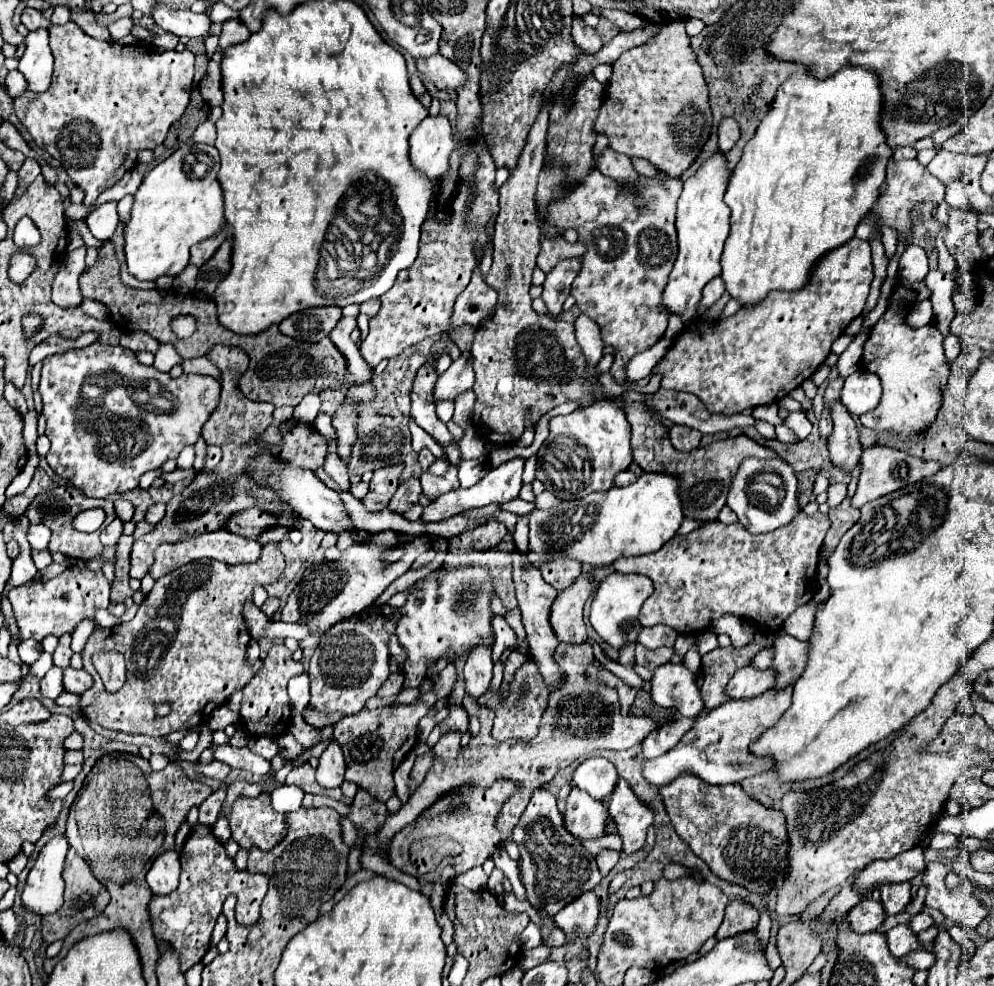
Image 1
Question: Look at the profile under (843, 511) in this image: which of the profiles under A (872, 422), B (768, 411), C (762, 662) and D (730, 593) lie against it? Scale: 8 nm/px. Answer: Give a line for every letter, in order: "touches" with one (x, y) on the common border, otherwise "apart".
A: apart
B: apart
C: apart
D: touches (826, 533)

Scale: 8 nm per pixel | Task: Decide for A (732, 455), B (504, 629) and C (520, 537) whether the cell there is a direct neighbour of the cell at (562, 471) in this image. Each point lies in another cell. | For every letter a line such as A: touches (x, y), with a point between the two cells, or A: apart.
A: touches (627, 421)
B: apart
C: apart

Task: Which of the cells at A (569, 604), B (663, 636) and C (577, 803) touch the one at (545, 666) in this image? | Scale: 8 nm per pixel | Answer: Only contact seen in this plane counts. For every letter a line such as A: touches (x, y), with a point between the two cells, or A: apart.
A: touches (550, 621)
B: apart
C: apart

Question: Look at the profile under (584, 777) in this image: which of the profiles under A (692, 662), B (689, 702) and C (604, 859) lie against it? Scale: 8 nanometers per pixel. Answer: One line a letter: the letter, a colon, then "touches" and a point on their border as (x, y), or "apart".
A: apart
B: apart
C: apart

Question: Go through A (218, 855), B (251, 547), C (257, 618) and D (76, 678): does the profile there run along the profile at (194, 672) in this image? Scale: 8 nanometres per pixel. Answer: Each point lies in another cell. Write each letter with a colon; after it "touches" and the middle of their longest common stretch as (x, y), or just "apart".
A: apart
B: touches (254, 561)
C: touches (245, 620)
D: touches (91, 677)

